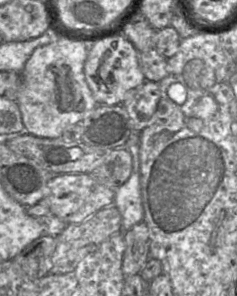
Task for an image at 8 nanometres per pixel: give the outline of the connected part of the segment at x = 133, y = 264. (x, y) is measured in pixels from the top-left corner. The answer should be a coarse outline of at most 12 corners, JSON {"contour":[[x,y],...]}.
{"contour":[[140,222],[124,232],[122,271],[139,274],[150,259],[150,237]]}

